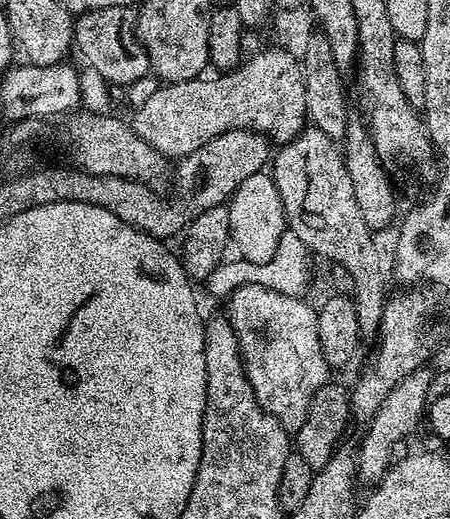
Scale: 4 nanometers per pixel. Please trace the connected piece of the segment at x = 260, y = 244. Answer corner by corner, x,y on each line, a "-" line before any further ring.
261,171
247,176
243,183
237,186
227,205
228,219
231,223
230,241
234,248
236,246
236,253
249,263
265,264
273,259
282,236
287,232
287,223
282,197
279,196
272,175

